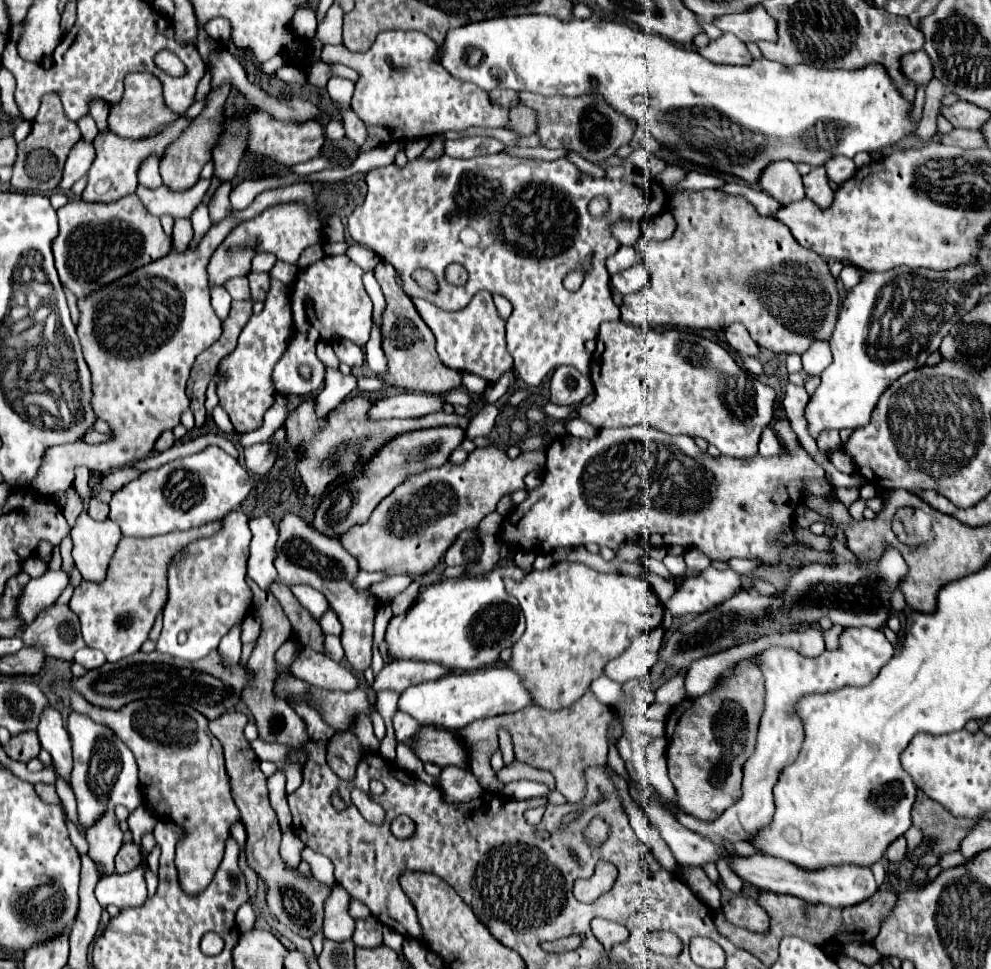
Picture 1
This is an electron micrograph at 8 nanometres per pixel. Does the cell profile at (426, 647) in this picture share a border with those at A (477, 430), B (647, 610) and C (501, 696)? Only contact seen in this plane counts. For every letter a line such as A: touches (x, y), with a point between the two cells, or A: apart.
A: apart
B: touches (518, 603)
C: touches (474, 670)

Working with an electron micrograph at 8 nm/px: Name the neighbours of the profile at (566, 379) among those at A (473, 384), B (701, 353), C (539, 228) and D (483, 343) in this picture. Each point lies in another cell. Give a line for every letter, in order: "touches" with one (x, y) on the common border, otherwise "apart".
A: apart
B: touches (591, 382)
C: touches (569, 365)
D: apart

